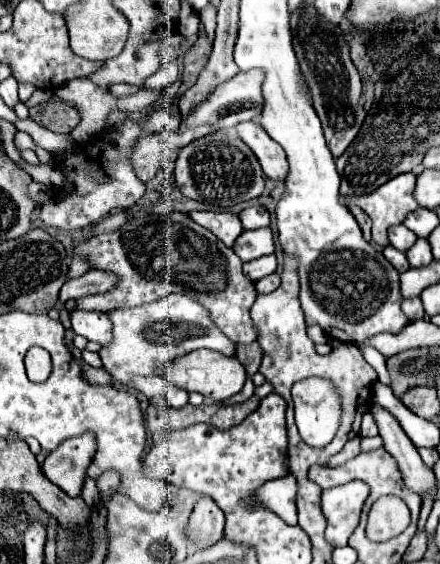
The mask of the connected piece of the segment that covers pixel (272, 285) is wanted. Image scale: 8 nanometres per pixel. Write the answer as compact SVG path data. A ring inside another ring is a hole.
M272 273L272 275L268 275L268 277L260 279L260 281L256 281L254 285L256 285L256 293L258 293L258 295L262 295L262 293L272 293L274 289L278 289L280 277L278 277L276 273Z

